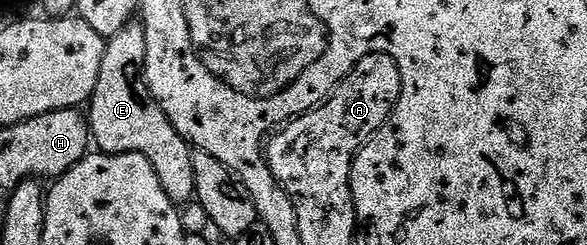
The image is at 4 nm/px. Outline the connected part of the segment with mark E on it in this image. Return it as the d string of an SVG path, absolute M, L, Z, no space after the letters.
M131 22L120 30L120 34L106 41L104 62L100 62L100 78L88 101L90 134L99 153L119 156L122 152L138 152L148 158L170 201L181 206L195 199L194 152L152 98L142 77L145 70L144 30L141 23Z

